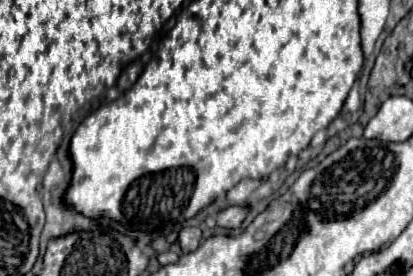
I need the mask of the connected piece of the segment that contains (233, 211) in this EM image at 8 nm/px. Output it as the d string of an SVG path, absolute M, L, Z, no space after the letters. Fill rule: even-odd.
M232 206L232 208L222 210L222 212L216 216L216 222L218 222L220 228L236 230L236 228L240 228L240 224L244 222L244 218L246 218L246 210L244 210L244 208L238 208L238 206Z

